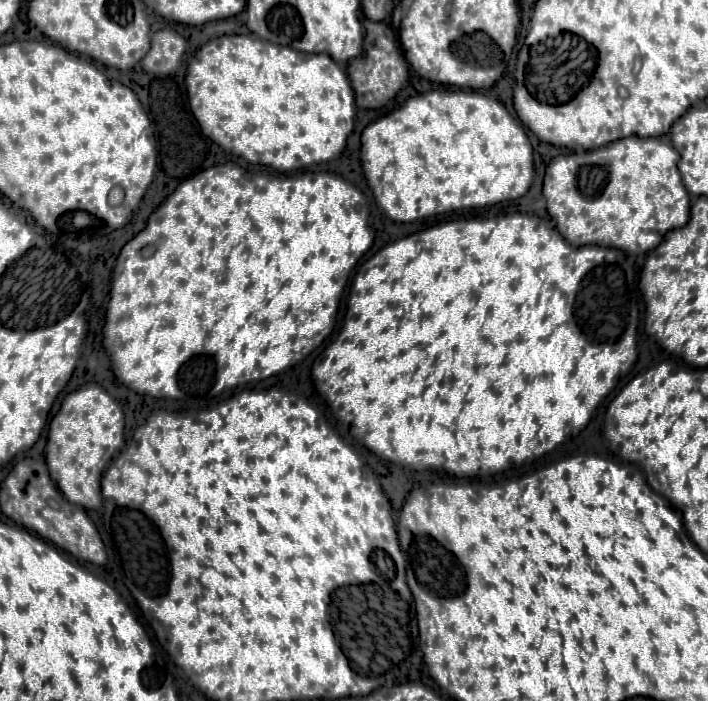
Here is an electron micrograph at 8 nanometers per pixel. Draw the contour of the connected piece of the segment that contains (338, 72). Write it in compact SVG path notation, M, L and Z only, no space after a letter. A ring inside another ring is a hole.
M221 36L193 56L185 82L191 112L207 138L251 164L265 164L279 172L341 156L355 126L355 94L347 74L329 54L305 54L255 36Z

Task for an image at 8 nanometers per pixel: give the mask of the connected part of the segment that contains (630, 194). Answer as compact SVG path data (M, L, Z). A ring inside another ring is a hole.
M625 138L617 140L605 148L579 152L579 154L561 154L551 160L545 172L543 196L547 200L547 212L557 222L561 236L579 246L603 246L619 248L627 254L647 254L657 248L671 230L683 228L689 222L691 200L681 182L677 168L679 156L677 150L660 138Z

